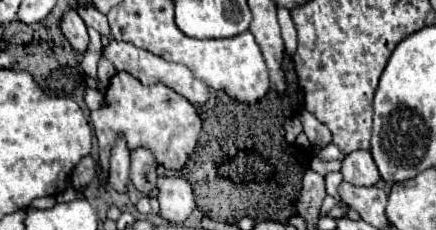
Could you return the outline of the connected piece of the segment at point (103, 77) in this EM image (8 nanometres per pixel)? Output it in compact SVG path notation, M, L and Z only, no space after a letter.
M102 57L102 59L98 61L98 87L100 87L100 89L106 87L114 75L116 75L114 65L112 65L106 57Z

